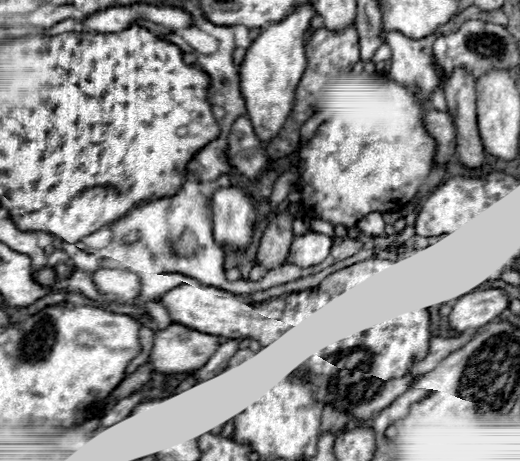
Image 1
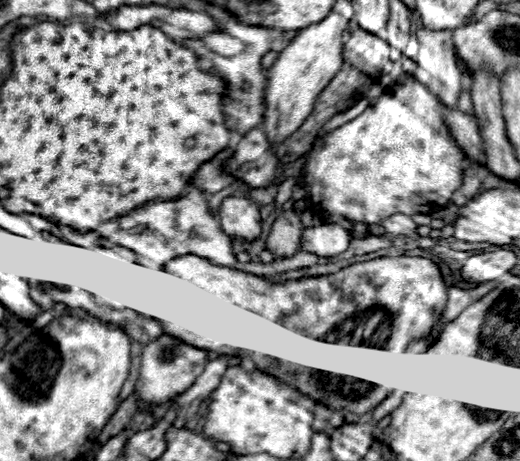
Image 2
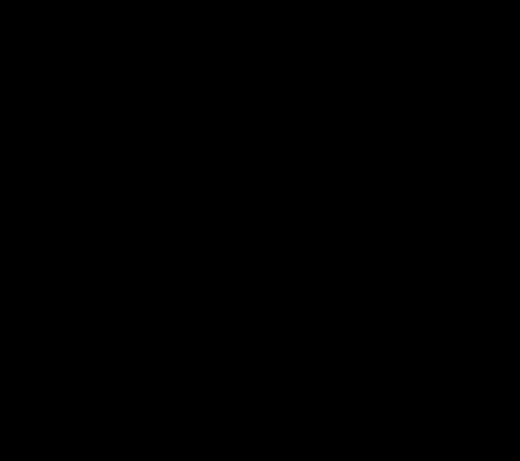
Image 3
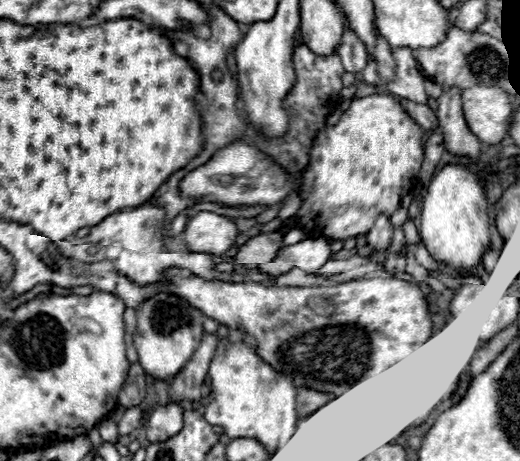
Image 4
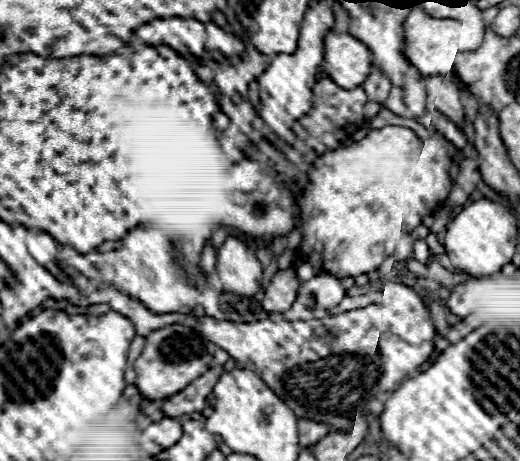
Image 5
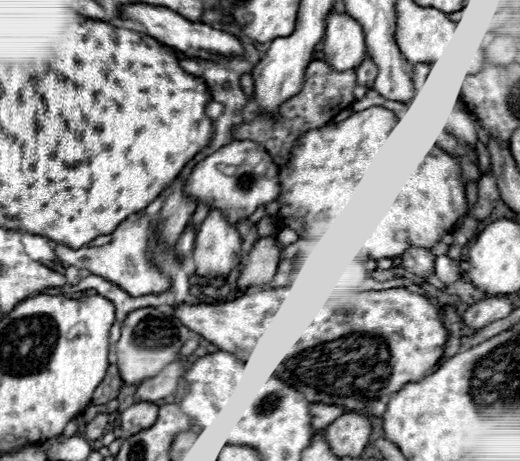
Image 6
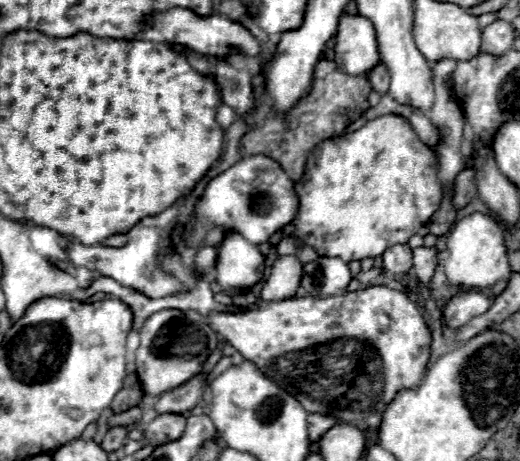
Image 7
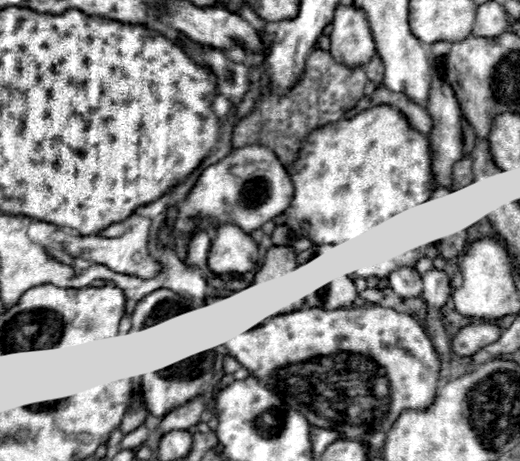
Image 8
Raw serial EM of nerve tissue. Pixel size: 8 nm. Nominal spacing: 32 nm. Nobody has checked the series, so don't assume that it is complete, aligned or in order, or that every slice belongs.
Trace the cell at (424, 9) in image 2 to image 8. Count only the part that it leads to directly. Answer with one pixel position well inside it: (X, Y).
(436, 13)

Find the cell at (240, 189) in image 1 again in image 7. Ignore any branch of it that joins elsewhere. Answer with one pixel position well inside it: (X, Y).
(239, 262)

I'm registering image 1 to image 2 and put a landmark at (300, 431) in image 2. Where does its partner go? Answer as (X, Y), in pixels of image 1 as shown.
(307, 437)

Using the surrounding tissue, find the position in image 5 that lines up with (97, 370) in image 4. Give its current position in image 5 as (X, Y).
(86, 397)

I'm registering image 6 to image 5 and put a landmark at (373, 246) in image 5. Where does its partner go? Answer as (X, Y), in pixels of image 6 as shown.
(394, 231)

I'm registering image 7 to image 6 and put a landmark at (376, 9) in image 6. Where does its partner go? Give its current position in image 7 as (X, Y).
(390, 5)

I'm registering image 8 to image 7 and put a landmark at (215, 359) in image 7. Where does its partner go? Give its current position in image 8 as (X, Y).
(220, 373)

